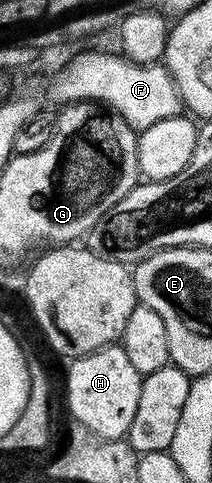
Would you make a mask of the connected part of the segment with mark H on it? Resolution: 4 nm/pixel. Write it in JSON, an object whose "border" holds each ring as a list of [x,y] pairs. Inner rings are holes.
{"border":[[[117,343],[107,345],[98,351],[88,353],[85,357],[75,358],[68,369],[68,409],[72,412],[72,421],[86,426],[99,437],[123,438],[127,434],[130,423],[134,423],[134,411],[138,408],[138,391],[142,375],[134,371],[130,358],[126,356],[124,346]]]}

